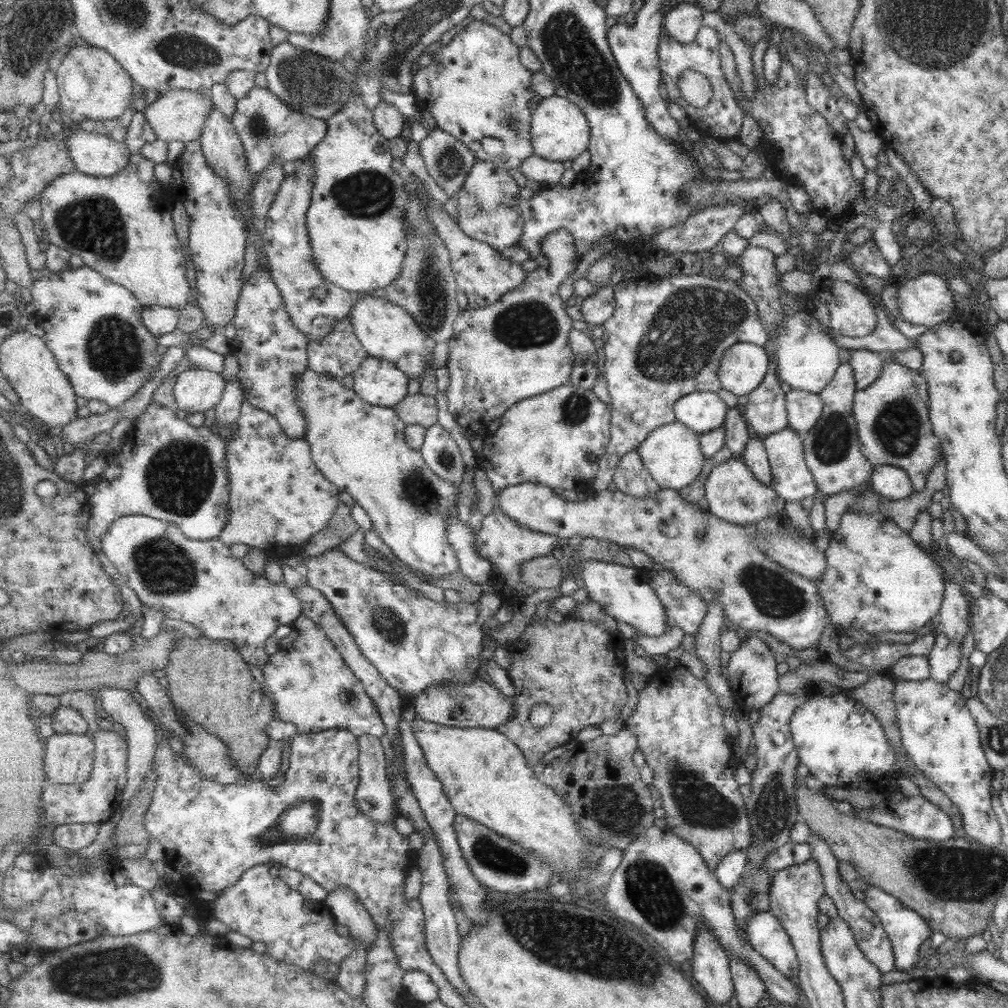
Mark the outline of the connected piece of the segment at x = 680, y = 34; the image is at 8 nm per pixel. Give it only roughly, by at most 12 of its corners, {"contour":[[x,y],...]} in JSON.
{"contour":[[687,1],[665,17],[665,32],[682,44],[696,42],[702,7]]}

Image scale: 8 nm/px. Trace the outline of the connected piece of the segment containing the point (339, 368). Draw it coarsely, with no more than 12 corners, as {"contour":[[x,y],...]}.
{"contour":[[352,316],[309,342],[311,372],[339,380],[371,356]]}

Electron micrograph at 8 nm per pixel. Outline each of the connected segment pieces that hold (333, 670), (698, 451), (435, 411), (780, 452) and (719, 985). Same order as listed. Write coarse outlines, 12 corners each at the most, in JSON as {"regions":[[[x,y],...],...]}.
{"regions":[[[305,615],[263,668],[298,734],[386,736],[376,701]],[[682,421],[639,449],[662,489],[702,474],[701,434]],[[409,394],[395,408],[409,425],[440,422],[436,395]],[[787,427],[761,439],[770,486],[792,502],[821,496],[803,435]],[[704,924],[698,932],[693,977],[713,1004],[735,993],[730,963]]]}

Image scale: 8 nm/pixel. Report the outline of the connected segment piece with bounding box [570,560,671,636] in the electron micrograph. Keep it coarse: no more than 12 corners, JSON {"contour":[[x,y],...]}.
{"contour":[[570,562],[590,597],[648,636],[671,630],[658,592],[636,566]]}

